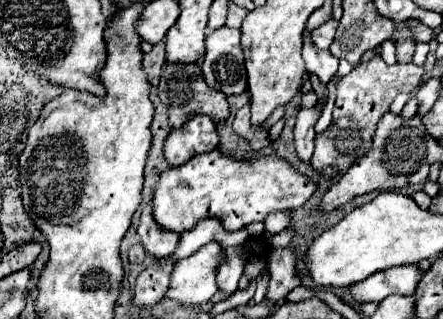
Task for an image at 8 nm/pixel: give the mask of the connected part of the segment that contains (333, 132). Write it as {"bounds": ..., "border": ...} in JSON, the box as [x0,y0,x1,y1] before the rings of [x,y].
{"bounds":[310,57,424,171],"border":[[[374,57],[372,61],[368,63],[360,63],[356,65],[348,75],[340,77],[336,81],[336,101],[334,101],[334,111],[332,111],[332,125],[324,131],[324,133],[318,133],[316,139],[314,139],[314,155],[312,155],[312,161],[310,165],[316,169],[316,171],[322,171],[324,167],[338,167],[340,171],[346,171],[354,159],[358,159],[360,155],[364,155],[370,147],[372,147],[372,137],[374,137],[374,131],[376,131],[376,123],[380,121],[380,117],[384,113],[388,113],[388,107],[392,103],[392,99],[398,95],[398,93],[412,93],[418,89],[420,85],[420,77],[422,77],[424,69],[422,67],[416,67],[416,65],[386,65],[382,61],[382,57]]]}

